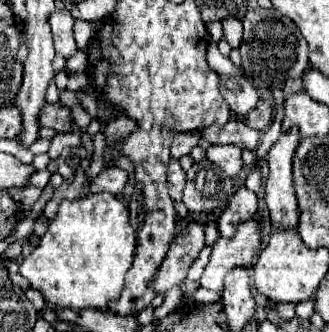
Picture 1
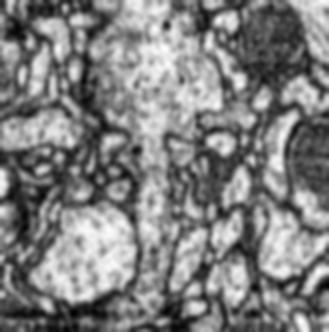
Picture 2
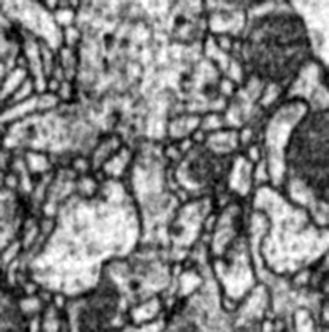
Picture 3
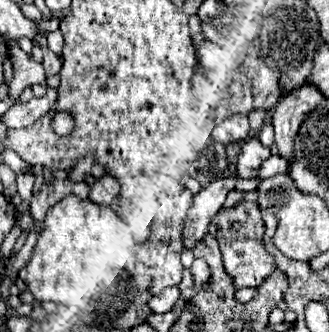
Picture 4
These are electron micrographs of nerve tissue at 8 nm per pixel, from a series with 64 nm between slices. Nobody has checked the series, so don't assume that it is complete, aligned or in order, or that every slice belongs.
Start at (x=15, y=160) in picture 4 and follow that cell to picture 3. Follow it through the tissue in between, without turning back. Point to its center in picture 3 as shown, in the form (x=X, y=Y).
(x=39, y=165)

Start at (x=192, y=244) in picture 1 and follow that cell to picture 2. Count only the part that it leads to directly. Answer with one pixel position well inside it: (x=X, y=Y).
(x=188, y=260)

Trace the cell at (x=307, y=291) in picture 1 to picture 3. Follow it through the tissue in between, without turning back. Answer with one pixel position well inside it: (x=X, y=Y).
(x=294, y=243)

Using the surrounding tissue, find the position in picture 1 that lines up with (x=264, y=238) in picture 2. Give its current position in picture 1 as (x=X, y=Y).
(x=267, y=251)

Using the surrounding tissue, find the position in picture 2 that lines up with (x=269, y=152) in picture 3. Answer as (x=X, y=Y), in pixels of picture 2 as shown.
(x=266, y=151)

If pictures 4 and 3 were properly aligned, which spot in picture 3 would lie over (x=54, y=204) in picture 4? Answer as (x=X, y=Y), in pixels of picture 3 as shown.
(x=66, y=197)

